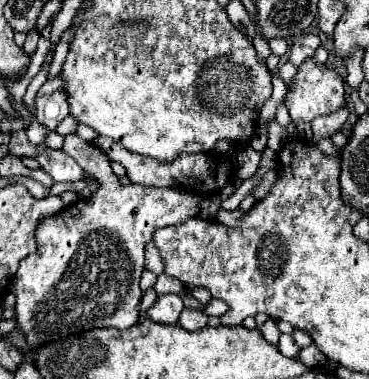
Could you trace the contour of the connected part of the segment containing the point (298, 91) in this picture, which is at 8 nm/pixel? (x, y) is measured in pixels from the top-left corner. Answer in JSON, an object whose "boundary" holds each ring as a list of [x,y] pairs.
{"boundary":[[[314,58],[304,60],[302,66],[298,68],[294,80],[288,84],[286,92],[286,108],[292,116],[294,122],[312,122],[318,116],[334,114],[344,106],[344,82],[342,78],[326,68],[324,64],[318,64]]]}

